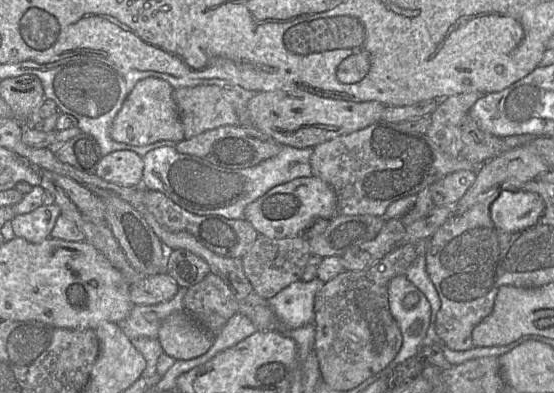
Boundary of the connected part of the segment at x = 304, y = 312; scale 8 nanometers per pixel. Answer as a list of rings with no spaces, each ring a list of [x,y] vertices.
[[[318,277],[308,282],[299,280],[268,299],[286,332],[307,324],[314,325],[315,295],[324,284]]]

